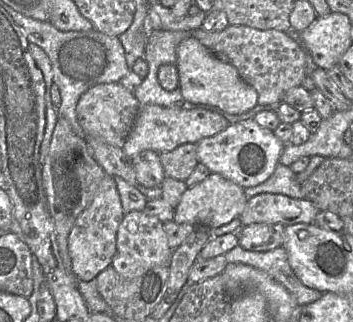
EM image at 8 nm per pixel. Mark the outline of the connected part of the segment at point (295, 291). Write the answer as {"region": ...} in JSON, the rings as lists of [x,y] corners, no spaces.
{"region":[[[235,246],[225,254],[228,263],[242,263],[265,272],[281,283],[298,306],[305,306],[321,298],[323,292],[305,286],[294,274],[284,247],[270,251],[251,251]]]}

